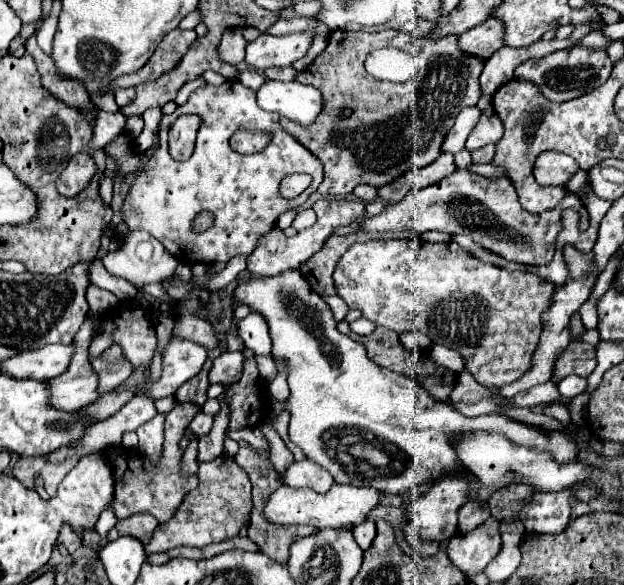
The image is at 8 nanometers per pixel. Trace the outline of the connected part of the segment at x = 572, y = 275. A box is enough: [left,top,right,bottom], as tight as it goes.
[500,244,600,398]

